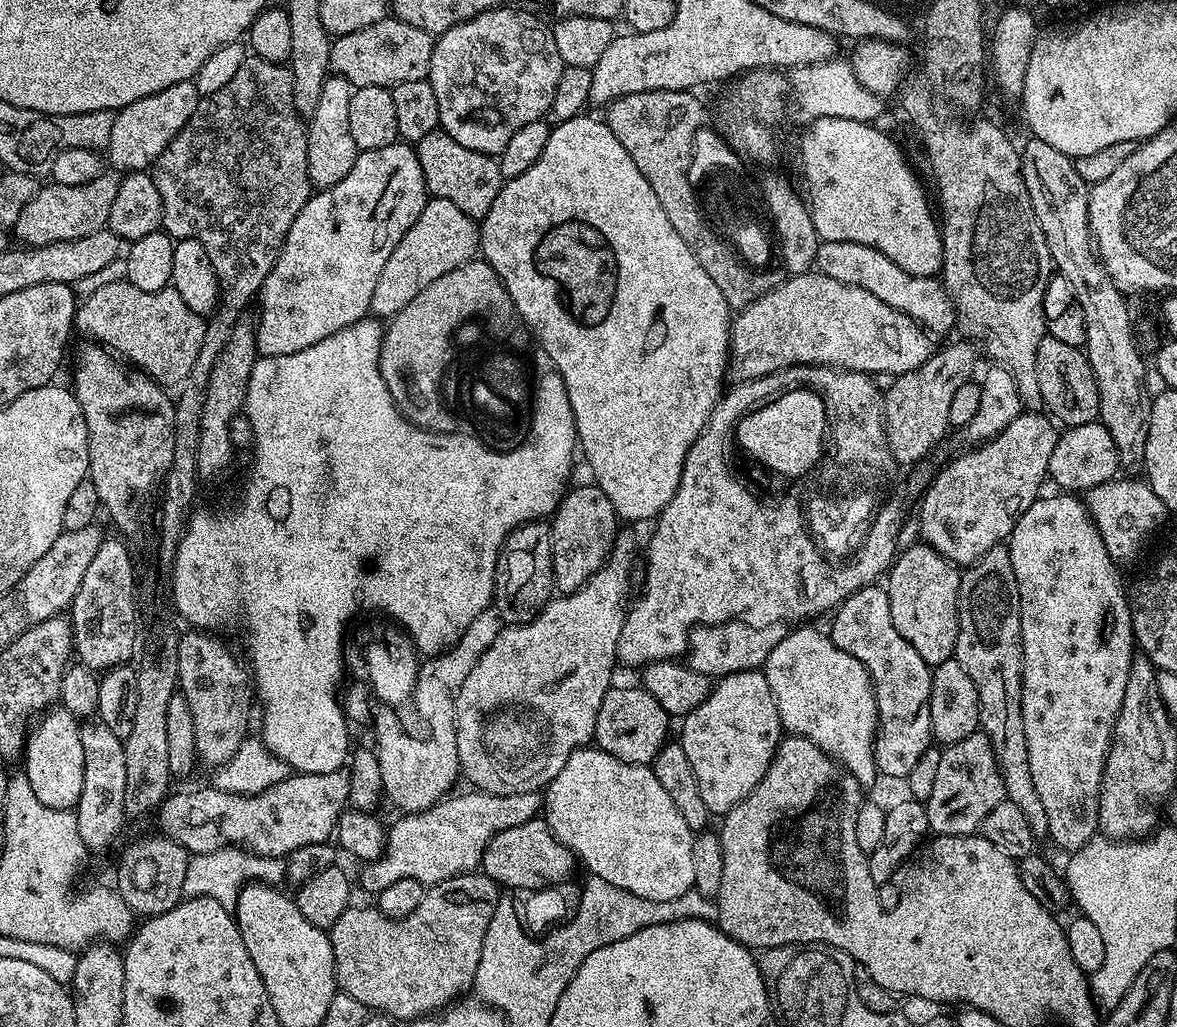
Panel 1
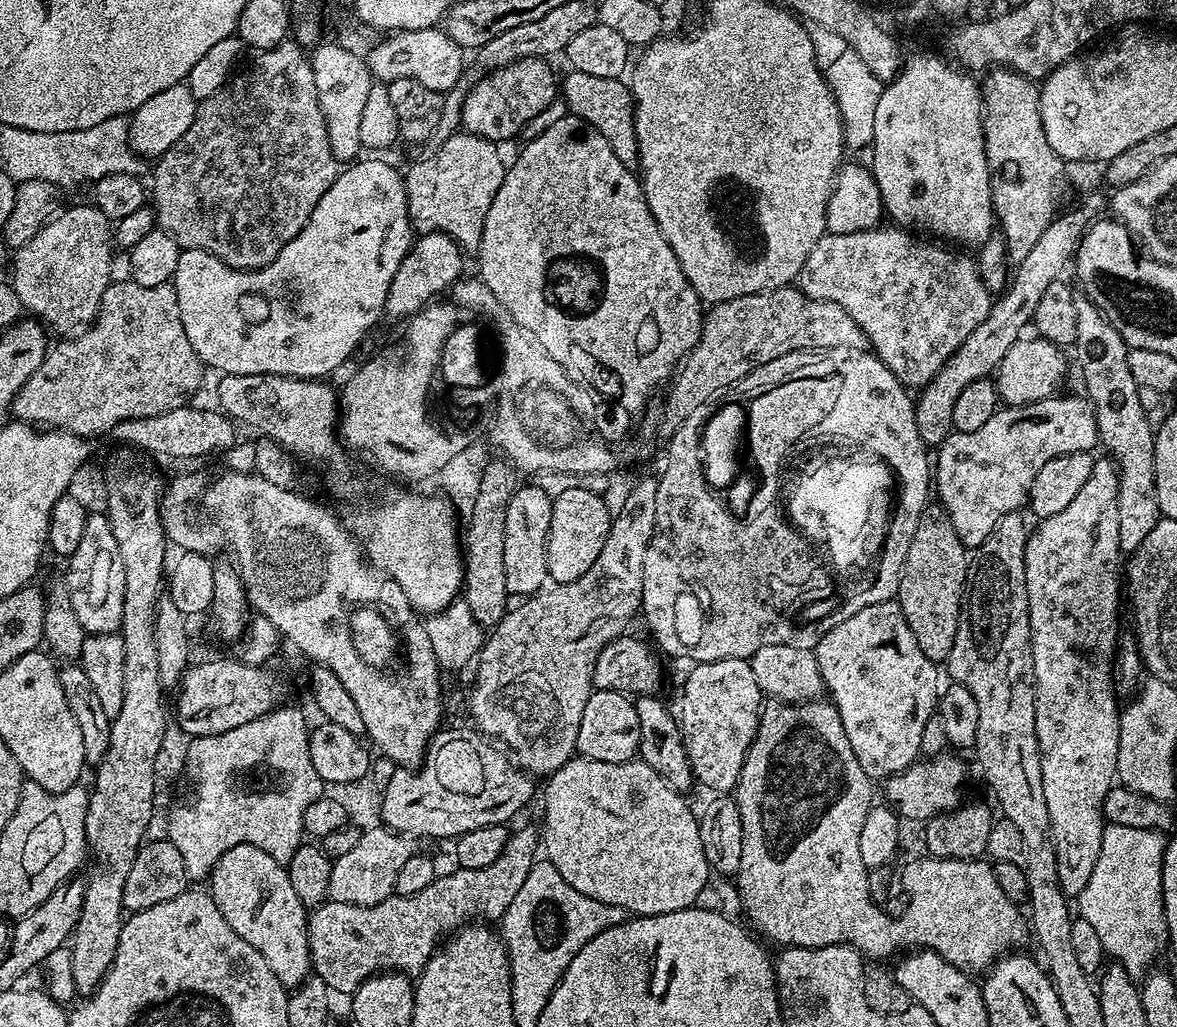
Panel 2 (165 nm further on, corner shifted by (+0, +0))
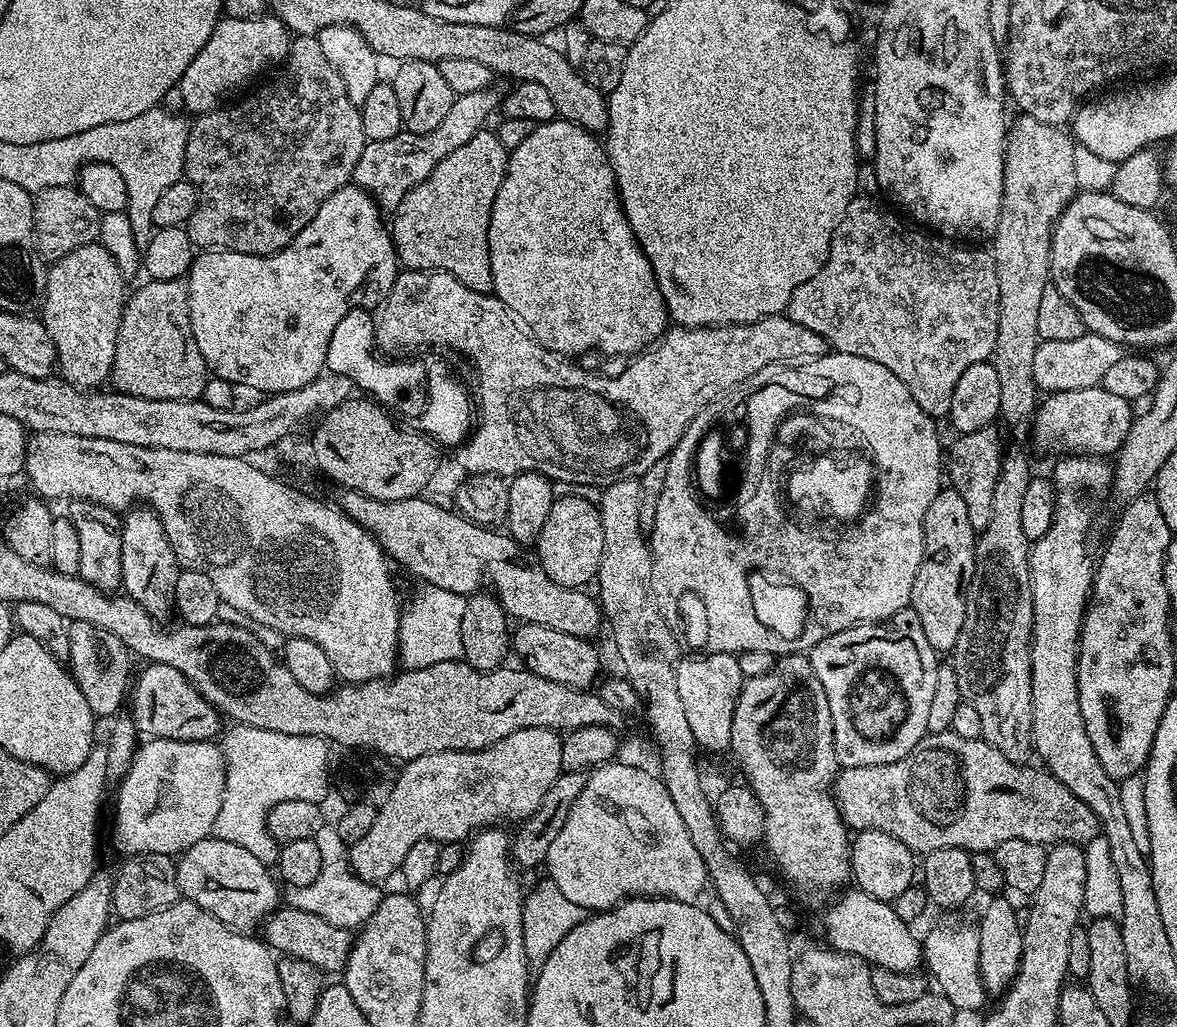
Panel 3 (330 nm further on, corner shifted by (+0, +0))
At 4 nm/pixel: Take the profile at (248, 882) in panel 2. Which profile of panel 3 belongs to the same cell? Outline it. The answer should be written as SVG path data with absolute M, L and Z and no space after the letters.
M215 838L190 846L179 853L176 860L180 896L214 914L214 918L226 927L245 934L259 929L262 921L271 916L281 903L282 892L276 889L277 877L268 872L271 872L269 865L258 862L250 850L242 850L242 846L234 846L234 842Z

